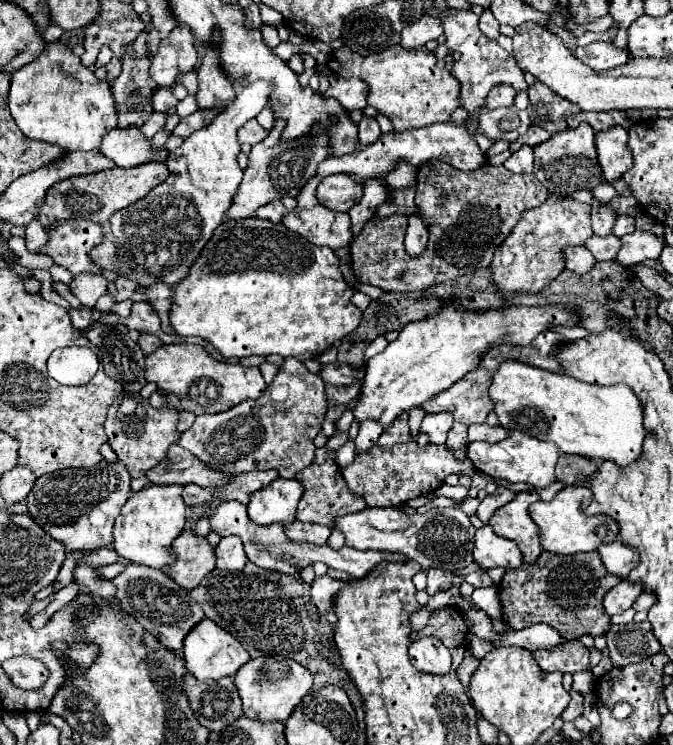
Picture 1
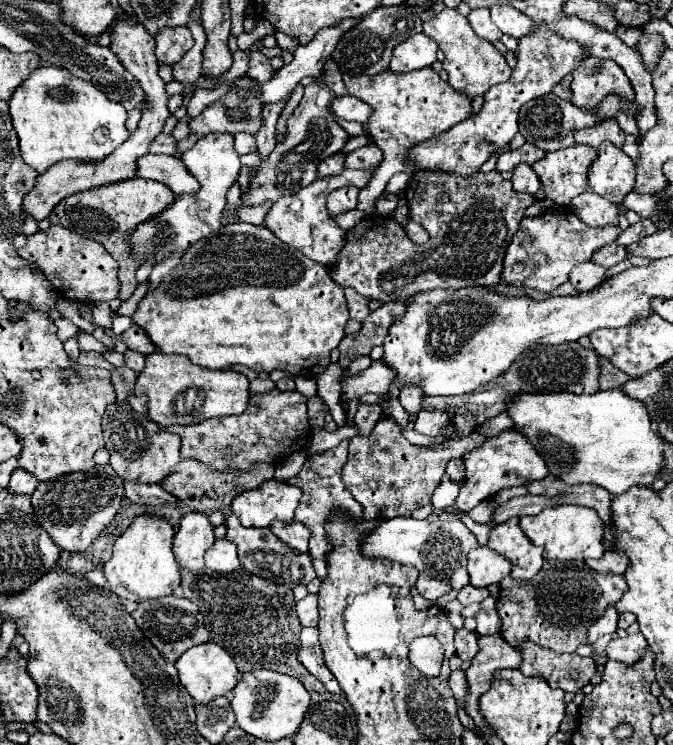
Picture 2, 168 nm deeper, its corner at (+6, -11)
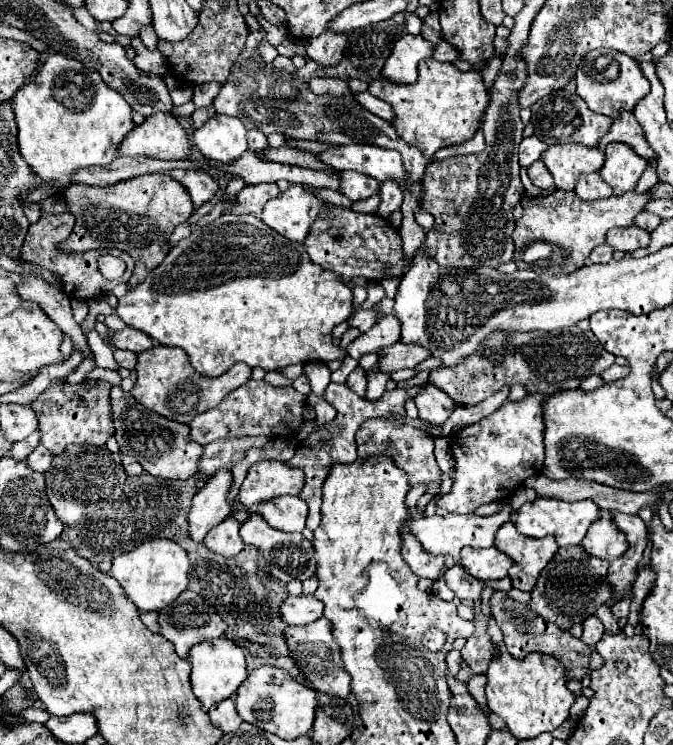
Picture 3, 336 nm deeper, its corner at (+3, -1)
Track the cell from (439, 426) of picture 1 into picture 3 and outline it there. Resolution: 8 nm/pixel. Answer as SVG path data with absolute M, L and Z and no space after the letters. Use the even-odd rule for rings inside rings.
M425 382L417 396L415 396L415 404L417 404L417 410L419 410L419 418L429 422L429 424L435 424L435 426L441 426L447 422L447 418L451 416L451 412L455 410L455 402L449 398L449 394L445 394L441 388L433 386L431 382Z

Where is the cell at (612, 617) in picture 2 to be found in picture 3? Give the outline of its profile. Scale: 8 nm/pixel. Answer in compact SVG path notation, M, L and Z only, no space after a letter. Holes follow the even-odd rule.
M591 616L591 618L587 618L587 620L583 622L583 636L581 636L581 640L583 640L587 646L593 648L593 646L603 638L603 634L605 634L605 630L603 630L603 624L601 624L599 618Z

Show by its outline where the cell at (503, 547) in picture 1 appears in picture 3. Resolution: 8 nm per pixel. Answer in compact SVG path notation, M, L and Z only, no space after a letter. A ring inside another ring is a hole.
M463 548L459 564L479 580L499 580L507 576L513 560L497 548Z

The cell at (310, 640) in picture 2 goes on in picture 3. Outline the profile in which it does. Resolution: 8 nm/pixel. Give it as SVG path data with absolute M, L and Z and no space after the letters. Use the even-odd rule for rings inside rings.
M319 618L317 622L309 624L309 626L289 626L289 628L285 628L285 640L287 640L291 658L295 660L299 672L305 676L307 682L311 682L311 686L317 692L347 698L347 694L351 692L351 688L349 688L351 678L349 678L347 670L343 668L341 648L333 638L333 624L327 618Z

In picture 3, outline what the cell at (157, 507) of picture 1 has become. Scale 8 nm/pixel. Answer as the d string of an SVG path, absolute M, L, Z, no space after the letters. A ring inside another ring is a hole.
M153 540L151 544L141 544L133 552L113 558L113 566L109 572L133 604L143 612L159 612L165 610L181 592L187 590L189 584L189 558L187 552L171 542L171 540Z

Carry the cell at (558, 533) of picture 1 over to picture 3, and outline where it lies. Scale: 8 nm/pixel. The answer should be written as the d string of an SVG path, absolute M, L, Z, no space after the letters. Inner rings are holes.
M537 498L535 502L525 502L513 516L513 524L517 526L519 534L531 536L531 538L543 538L547 534L553 534L557 538L559 546L575 546L581 544L581 540L587 534L587 528L599 518L599 508L595 502L579 500L579 502L563 502L557 498Z

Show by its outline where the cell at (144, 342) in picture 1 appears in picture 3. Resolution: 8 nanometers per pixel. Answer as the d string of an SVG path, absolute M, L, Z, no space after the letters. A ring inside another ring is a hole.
M115 350L115 360L121 368L127 370L135 370L135 362L137 362L137 354L129 352L129 350Z

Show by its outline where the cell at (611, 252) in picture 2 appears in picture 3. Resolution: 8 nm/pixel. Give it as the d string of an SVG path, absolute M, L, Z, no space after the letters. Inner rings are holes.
M629 226L621 230L611 230L607 244L613 246L615 250L621 252L635 252L637 248L647 248L649 246L649 232L639 228L639 226Z

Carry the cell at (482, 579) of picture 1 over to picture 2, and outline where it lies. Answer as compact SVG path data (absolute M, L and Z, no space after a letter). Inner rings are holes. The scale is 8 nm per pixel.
M464 586L460 592L458 592L458 602L468 606L468 604L474 604L474 602L482 602L484 598L488 596L488 590L486 588L474 588L474 586Z

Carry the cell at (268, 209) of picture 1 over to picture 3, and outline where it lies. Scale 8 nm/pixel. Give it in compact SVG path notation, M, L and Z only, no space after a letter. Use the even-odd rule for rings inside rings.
M255 184L255 186L245 186L239 194L237 194L237 204L241 204L243 208L247 208L251 214L259 216L265 202L275 198L279 194L277 184Z

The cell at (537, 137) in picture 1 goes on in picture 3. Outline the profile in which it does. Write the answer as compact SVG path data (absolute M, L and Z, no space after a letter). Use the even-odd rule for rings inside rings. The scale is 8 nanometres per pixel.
M529 136L523 138L523 142L519 144L519 164L521 168L529 168L535 160L539 160L539 156L547 150L547 144L541 142L537 136Z

